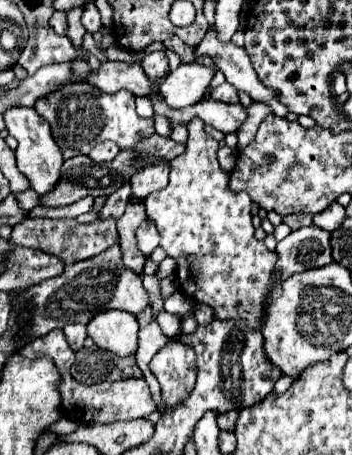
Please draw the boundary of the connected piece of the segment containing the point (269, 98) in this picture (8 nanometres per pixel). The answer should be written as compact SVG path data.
M215 25L209 27L203 41L195 47L195 59L203 57L203 55L211 57L211 61L223 71L225 81L231 83L235 89L245 91L255 101L265 101L267 105L271 105L271 109L273 109L273 113L277 117L287 115L285 105L273 95L271 89L267 89L257 79L257 73L255 73L255 69L251 65L249 55L245 53L245 49L237 47L233 41L217 39Z

